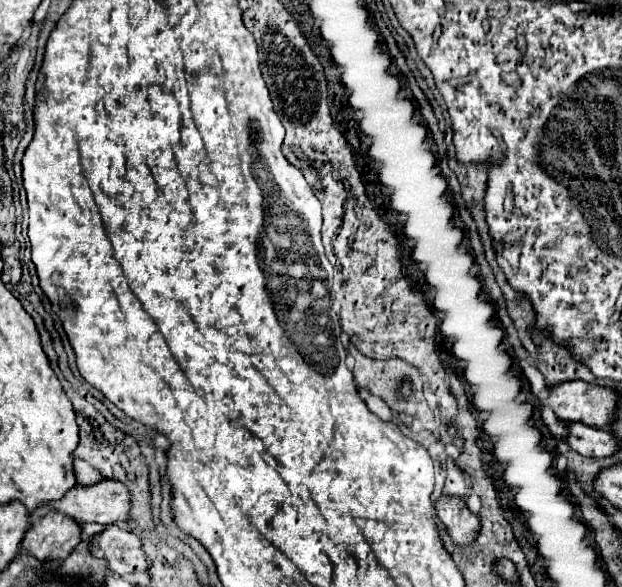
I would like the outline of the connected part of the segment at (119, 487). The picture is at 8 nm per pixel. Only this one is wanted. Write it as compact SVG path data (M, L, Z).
M105 478L91 486L75 484L63 498L45 506L59 508L79 522L115 524L129 518L129 492L121 482Z

